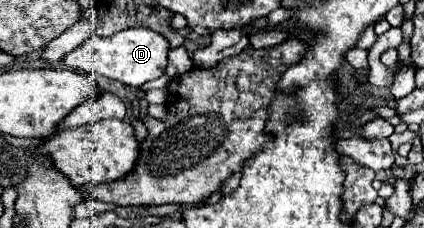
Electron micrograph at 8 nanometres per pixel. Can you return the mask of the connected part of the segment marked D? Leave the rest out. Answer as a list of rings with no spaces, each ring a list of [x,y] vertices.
[[[125,28],[113,36],[91,36],[81,42],[75,50],[63,56],[63,62],[71,68],[87,70],[91,74],[101,74],[119,80],[127,86],[141,88],[145,82],[159,78],[167,66],[169,40],[149,28]]]

